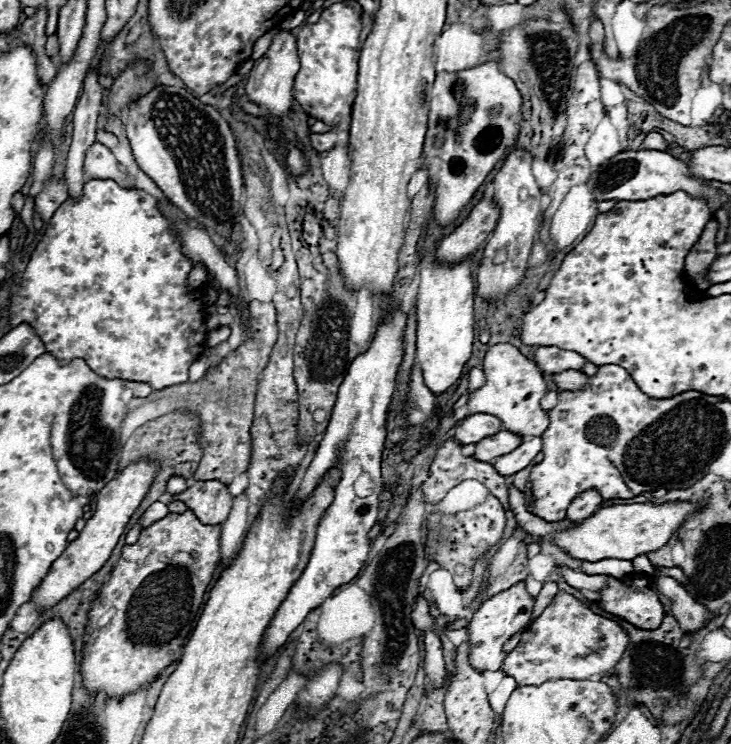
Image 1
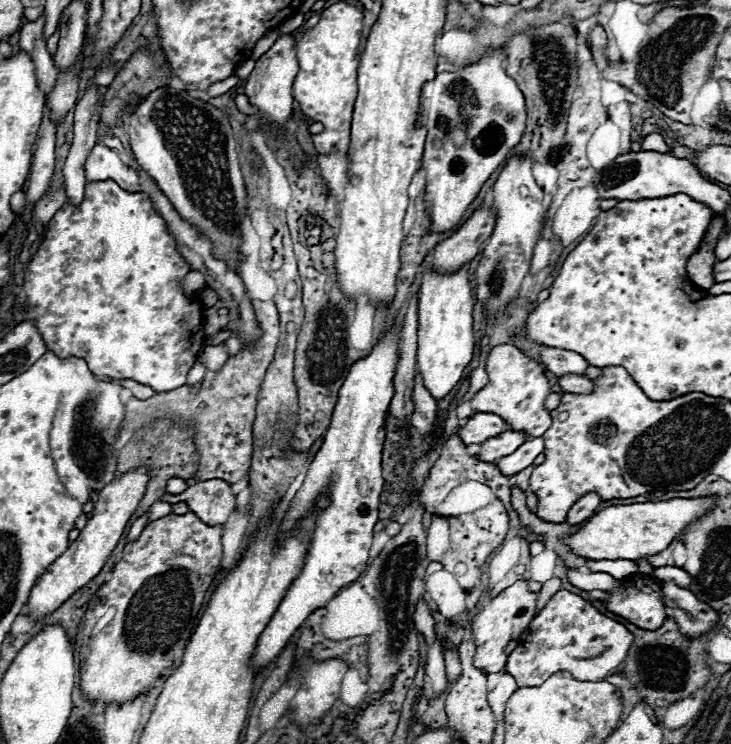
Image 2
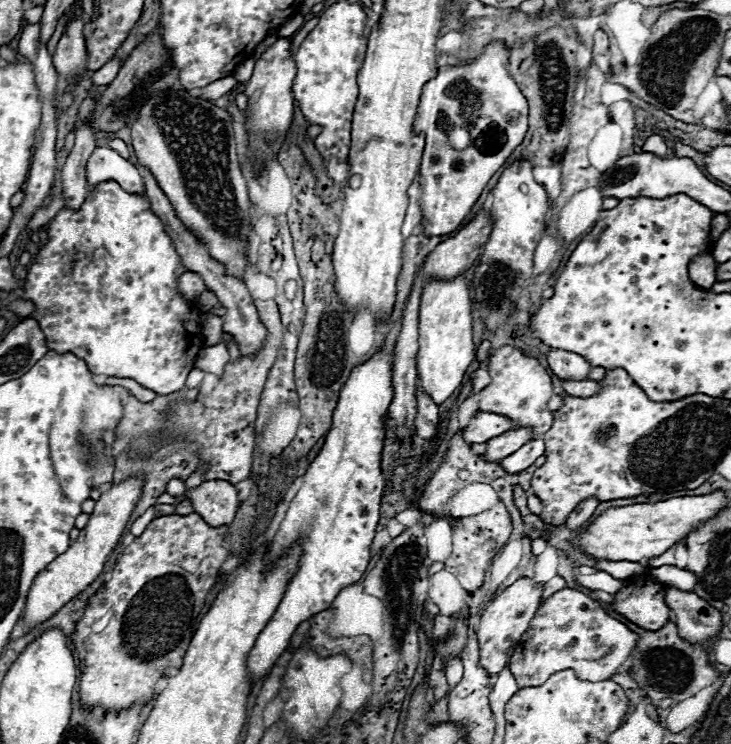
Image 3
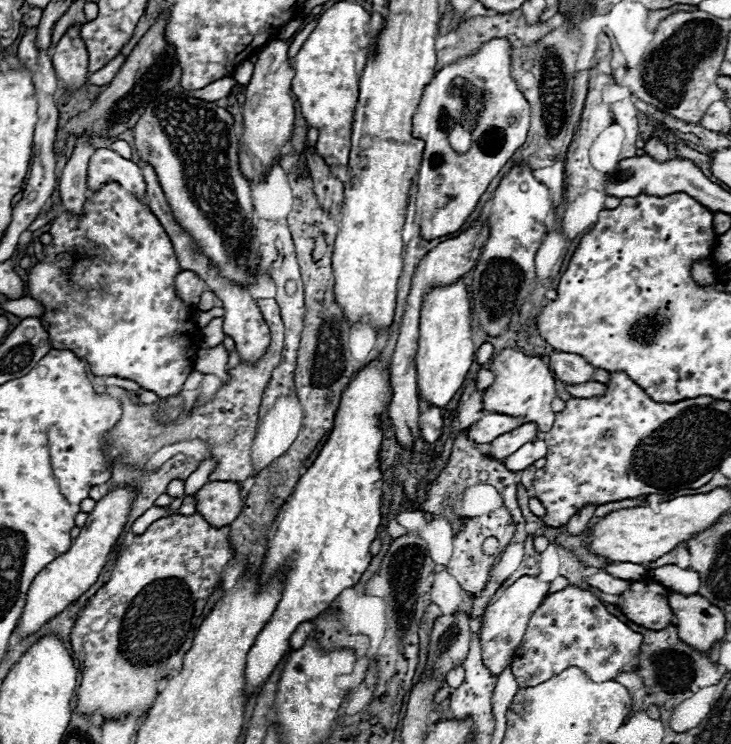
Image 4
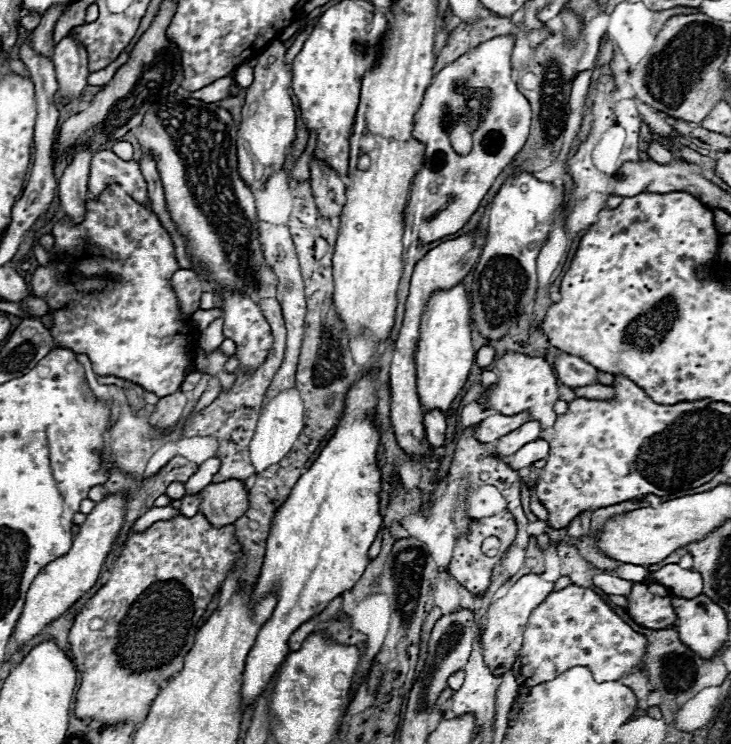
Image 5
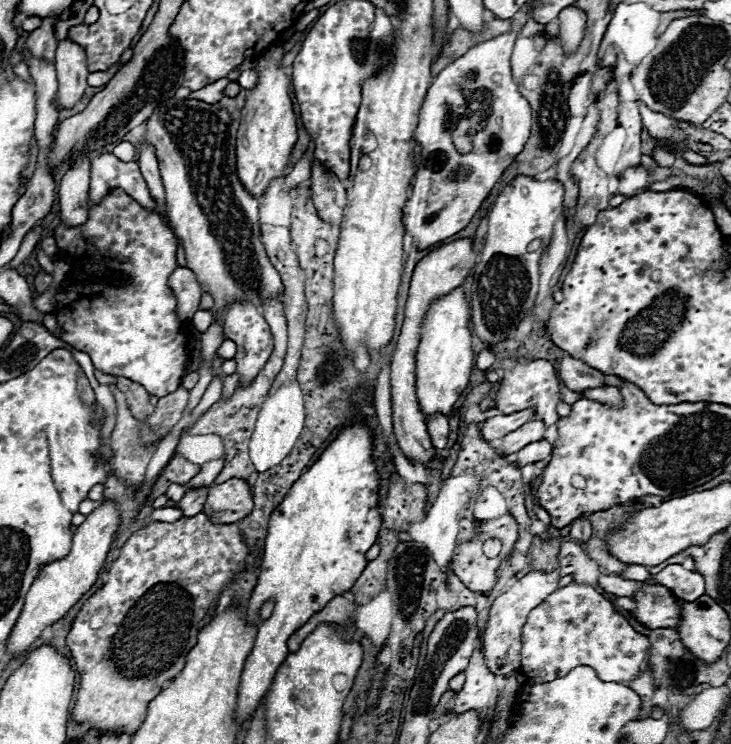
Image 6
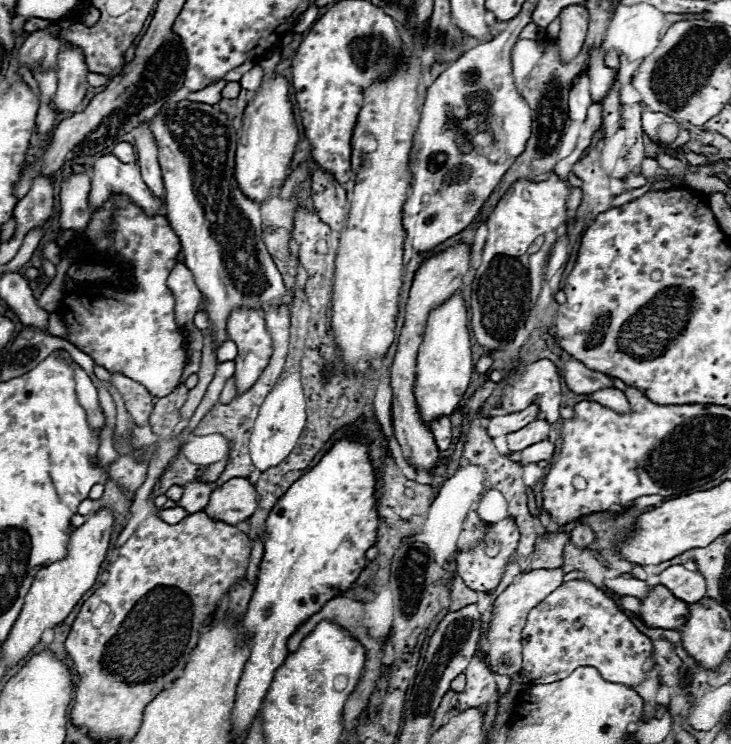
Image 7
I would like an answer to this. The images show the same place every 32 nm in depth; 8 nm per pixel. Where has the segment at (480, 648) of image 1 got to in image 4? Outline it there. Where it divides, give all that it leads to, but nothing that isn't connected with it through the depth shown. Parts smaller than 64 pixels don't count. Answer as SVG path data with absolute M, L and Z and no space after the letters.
M522 576L512 586L508 586L498 600L488 604L488 608L482 616L478 636L480 636L480 646L482 646L482 664L492 674L500 674L504 668L508 668L512 664L514 652L518 650L518 646L522 642L528 620L532 618L536 608L542 604L546 592L548 592L548 582L536 580L536 576Z

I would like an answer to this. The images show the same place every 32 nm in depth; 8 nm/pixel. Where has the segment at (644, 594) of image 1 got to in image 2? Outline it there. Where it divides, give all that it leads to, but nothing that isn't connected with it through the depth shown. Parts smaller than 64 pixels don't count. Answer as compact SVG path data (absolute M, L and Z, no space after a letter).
M632 574L618 582L616 588L606 592L606 610L626 618L642 630L656 630L668 616L660 600L658 580L648 574Z

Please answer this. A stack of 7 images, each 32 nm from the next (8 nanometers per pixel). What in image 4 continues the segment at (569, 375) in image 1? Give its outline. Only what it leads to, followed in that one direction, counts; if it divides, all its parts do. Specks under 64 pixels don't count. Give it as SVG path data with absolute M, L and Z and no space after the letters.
M590 380L590 382L584 382L584 384L566 384L566 390L568 390L572 396L590 398L590 396L600 396L606 388L604 388L604 384Z

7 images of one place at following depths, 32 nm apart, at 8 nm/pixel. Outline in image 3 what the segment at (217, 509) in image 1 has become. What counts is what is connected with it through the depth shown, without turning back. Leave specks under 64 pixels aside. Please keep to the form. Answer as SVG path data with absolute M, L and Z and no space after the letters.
M206 480L182 496L162 494L158 504L178 504L184 498L192 502L194 512L210 526L224 526L232 522L234 514L238 512L238 492L234 484L224 480Z

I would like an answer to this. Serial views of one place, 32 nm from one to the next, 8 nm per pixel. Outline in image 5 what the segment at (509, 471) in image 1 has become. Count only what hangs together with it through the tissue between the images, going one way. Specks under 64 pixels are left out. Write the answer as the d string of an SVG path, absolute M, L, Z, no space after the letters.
M534 440L530 444L524 444L516 454L508 458L508 466L514 470L522 470L526 466L532 466L536 460L542 460L548 456L548 442L546 440Z

